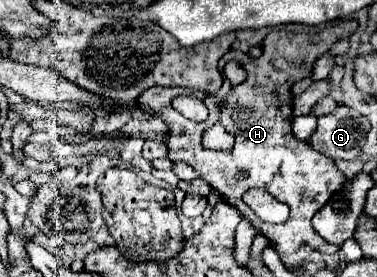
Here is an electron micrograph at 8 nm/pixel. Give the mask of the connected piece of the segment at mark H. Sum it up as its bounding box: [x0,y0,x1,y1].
[136,20,358,254]

